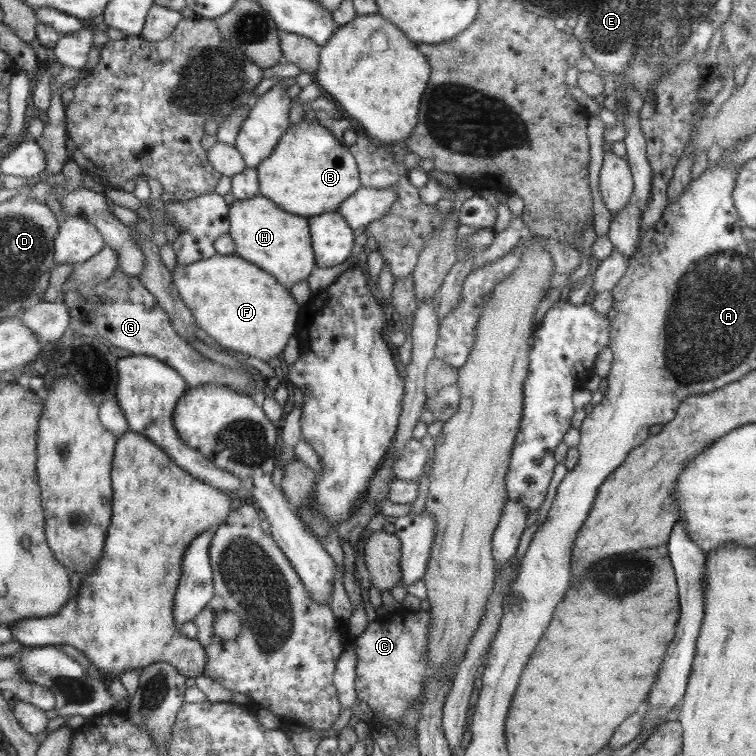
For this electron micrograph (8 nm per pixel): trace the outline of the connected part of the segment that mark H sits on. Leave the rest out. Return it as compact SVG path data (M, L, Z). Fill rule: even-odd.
M258 194L247 200L234 201L229 209L229 226L228 235L235 247L234 255L268 271L285 290L307 280L316 265L315 255L311 254L307 217L289 214L264 196Z

